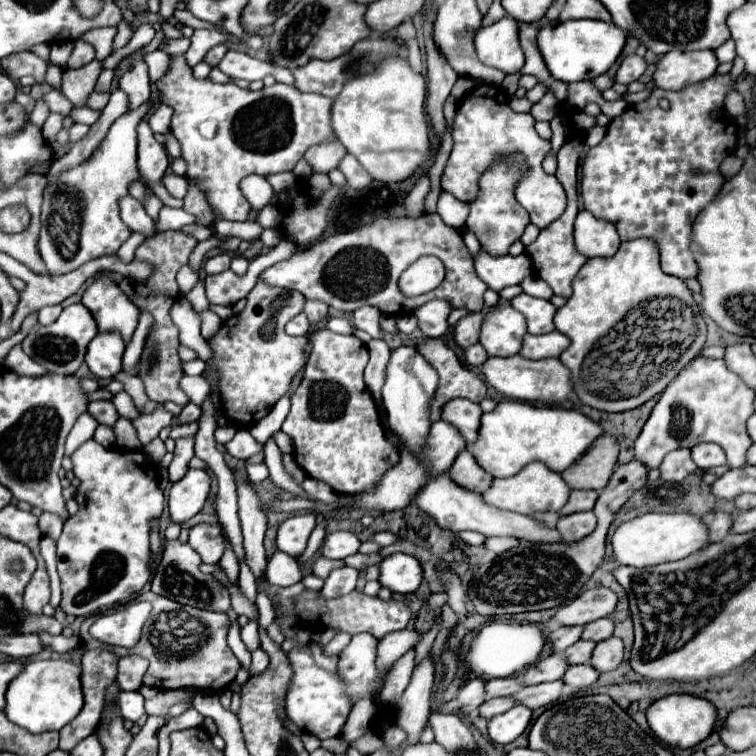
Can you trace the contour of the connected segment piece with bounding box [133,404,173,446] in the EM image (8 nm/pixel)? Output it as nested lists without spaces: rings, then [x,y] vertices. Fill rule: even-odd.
[[[157,404],[157,408],[149,414],[141,414],[133,420],[133,426],[137,428],[137,434],[139,434],[139,440],[141,444],[149,444],[151,440],[155,440],[159,436],[159,432],[169,426],[173,422],[173,414],[167,412],[163,408],[163,404]],[[171,418],[171,420],[169,420]]]

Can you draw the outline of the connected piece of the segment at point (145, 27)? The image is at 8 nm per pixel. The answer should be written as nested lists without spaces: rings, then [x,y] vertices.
[[[149,23],[142,24],[137,30],[134,32],[129,43],[117,50],[117,52],[113,52],[109,58],[105,58],[105,64],[103,64],[103,70],[107,70],[107,68],[111,68],[113,70],[113,66],[117,66],[117,62],[119,62],[119,58],[125,58],[142,48],[143,46],[149,44],[152,41],[156,33],[156,30]]]

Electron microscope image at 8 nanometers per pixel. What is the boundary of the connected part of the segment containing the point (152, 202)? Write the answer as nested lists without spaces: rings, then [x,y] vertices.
[[[143,182],[143,186],[147,188],[147,200],[145,200],[145,210],[147,210],[147,214],[153,218],[153,220],[157,220],[157,216],[159,216],[159,210],[163,208],[163,202],[151,192],[151,188],[147,186],[147,182]]]

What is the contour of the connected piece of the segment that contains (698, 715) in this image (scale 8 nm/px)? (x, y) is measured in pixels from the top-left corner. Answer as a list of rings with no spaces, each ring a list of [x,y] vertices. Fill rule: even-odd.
[[[675,694],[675,696],[665,696],[647,710],[647,722],[653,730],[653,734],[667,744],[669,748],[693,748],[699,742],[703,742],[715,728],[717,720],[717,708],[699,696],[689,696],[689,694]]]

